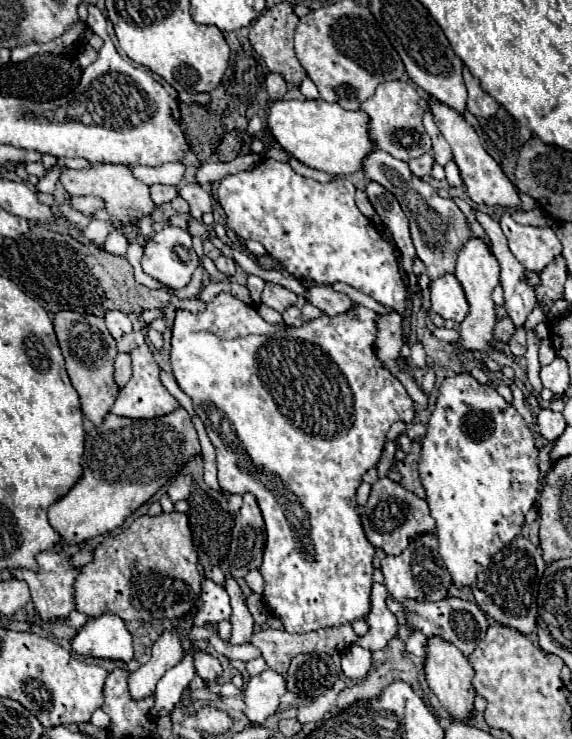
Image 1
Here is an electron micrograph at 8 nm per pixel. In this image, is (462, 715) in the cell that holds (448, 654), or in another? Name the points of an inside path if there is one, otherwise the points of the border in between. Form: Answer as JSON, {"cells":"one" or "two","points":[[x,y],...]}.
{"cells":"one","points":[[456,685]]}

